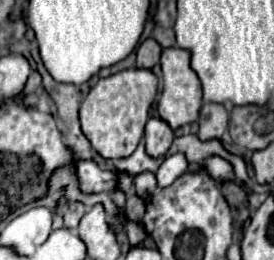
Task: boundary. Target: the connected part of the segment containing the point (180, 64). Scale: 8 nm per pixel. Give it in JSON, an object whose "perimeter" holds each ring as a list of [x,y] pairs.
{"perimeter":[[[165,48],[161,53],[161,70],[160,78],[161,98],[157,104],[159,116],[173,128],[181,128],[185,124],[193,124],[199,118],[199,110],[201,110],[201,84],[197,74],[191,70],[189,66],[189,58],[191,52],[183,50],[183,48]]]}

